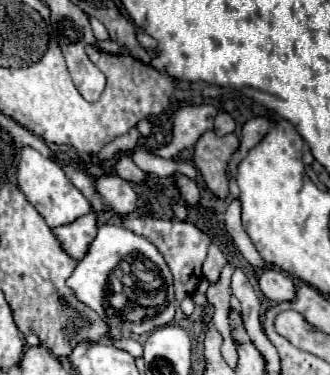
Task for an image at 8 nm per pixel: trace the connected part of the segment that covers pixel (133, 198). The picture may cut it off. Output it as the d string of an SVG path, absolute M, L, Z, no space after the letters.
M117 175L101 177L95 181L97 191L103 195L103 199L109 203L109 207L119 215L129 215L137 209L139 195L135 193L133 185Z

